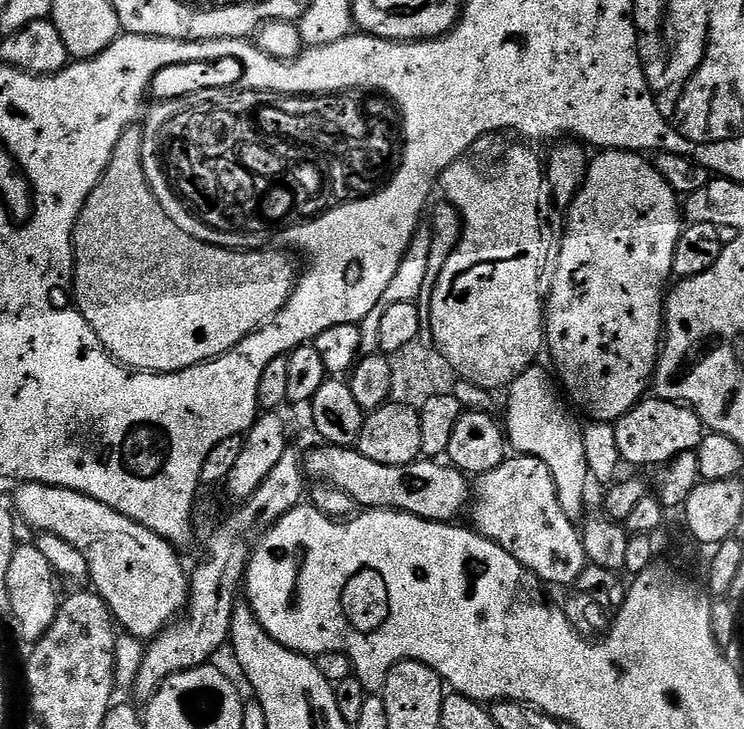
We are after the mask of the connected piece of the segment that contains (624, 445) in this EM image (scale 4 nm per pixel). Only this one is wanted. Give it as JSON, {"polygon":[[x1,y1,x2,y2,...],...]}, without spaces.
{"polygon":[[645,398,615,421,617,454,628,464,657,464,663,466,676,456,695,452,706,434,703,422,694,409,674,400]]}

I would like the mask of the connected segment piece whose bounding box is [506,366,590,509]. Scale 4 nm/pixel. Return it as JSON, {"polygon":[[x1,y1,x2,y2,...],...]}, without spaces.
{"polygon":[[538,367,527,368,506,389,508,395,506,440,511,447,512,444,516,447,517,453,546,462,556,488,566,501,567,507,580,508,584,504,584,487,590,484,586,456,583,454,583,431,581,425,576,425,575,418,568,413,569,405,554,387,553,377,549,373,548,377]]}

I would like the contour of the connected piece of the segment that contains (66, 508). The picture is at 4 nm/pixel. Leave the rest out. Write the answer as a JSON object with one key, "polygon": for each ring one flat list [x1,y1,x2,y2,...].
{"polygon":[[27,482,21,483,17,488,20,489,13,494,13,505,11,504,15,515,21,521,24,519,30,527,36,528,37,533,49,532,58,538,63,538,66,542,70,542,70,546,74,546,74,550,78,550,78,554,82,554,82,558,86,558,91,587,97,596,103,598,112,612,115,623,119,627,121,624,127,635,135,636,141,642,151,641,185,611,188,603,190,576,186,568,184,572,183,566,180,565,180,556,176,553,179,551,167,540,150,530,146,530,146,526,126,518,126,514,118,514,118,510,114,510,81,492,66,490,49,484,30,484]]}

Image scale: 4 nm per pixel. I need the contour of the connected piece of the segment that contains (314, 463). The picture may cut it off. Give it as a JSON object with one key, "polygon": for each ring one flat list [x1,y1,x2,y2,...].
{"polygon":[[321,446,316,448,306,460,306,472,309,477,318,476,323,483,332,485,338,491,342,491,351,497,353,505,361,504,364,510,387,508,390,512,405,512,414,514,423,520,433,522,452,522,460,511,467,509,470,504,470,480,463,472,453,468,444,462,437,462,432,458,421,458,403,464,402,466,386,466,382,462,373,462,372,459,363,456,355,447,331,447]]}

